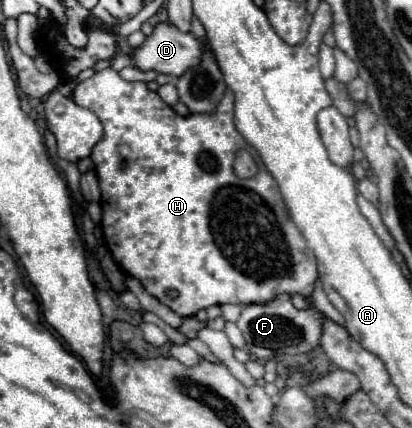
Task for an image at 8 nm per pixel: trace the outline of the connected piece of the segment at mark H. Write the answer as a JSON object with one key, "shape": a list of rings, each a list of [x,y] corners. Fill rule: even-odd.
{"shape":[[[104,69],[104,71],[96,71],[90,79],[78,83],[72,93],[72,99],[76,105],[94,111],[104,127],[104,137],[94,145],[90,157],[94,161],[96,173],[100,175],[100,191],[102,191],[100,205],[102,205],[104,239],[106,239],[106,245],[108,245],[114,261],[120,265],[120,269],[126,275],[132,275],[134,279],[138,279],[152,297],[156,297],[160,303],[168,305],[180,317],[192,317],[200,309],[206,309],[212,305],[224,305],[224,303],[238,303],[238,305],[266,303],[280,293],[288,293],[288,295],[300,293],[310,301],[310,295],[312,295],[316,279],[318,279],[316,257],[306,249],[306,241],[304,241],[302,233],[296,229],[296,225],[288,217],[274,177],[266,169],[262,169],[260,173],[256,173],[250,179],[238,179],[232,171],[232,161],[234,161],[234,155],[238,149],[248,149],[254,157],[258,157],[258,151],[254,147],[250,147],[234,127],[234,93],[230,89],[226,89],[220,105],[216,107],[216,113],[192,113],[188,117],[182,117],[182,115],[174,113],[174,109],[170,105],[166,105],[158,97],[156,91],[150,91],[146,83],[128,83],[114,69]],[[168,289],[176,289],[178,299],[170,299],[166,295]]]}

